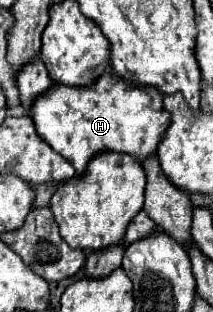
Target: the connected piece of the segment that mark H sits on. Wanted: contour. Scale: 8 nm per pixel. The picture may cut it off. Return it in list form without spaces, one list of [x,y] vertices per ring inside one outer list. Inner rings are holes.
[[[39,57],[31,65],[25,65],[23,73],[17,77],[21,107],[27,111],[27,115],[31,113],[37,133],[57,153],[71,161],[79,177],[83,177],[87,171],[89,161],[103,151],[131,153],[141,163],[157,153],[157,147],[167,127],[171,125],[171,115],[163,109],[163,95],[155,87],[133,85],[131,81],[115,77],[111,71],[109,75],[99,77],[91,87],[67,87],[57,83],[51,89],[53,83],[55,81],[49,79],[47,69]]]

